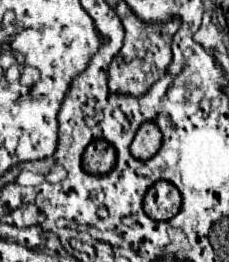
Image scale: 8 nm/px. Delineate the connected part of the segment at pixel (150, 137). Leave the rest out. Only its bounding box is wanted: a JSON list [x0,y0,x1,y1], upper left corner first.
[130,121,162,161]

